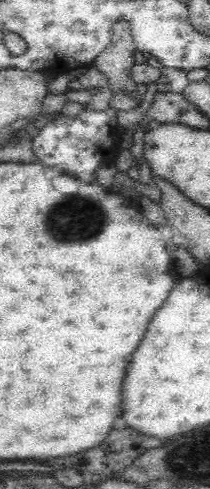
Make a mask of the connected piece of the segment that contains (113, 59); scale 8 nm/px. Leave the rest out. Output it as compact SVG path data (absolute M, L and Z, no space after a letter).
M120 16L110 26L108 46L93 60L93 64L110 79L113 91L135 91L136 85L126 77L126 70L135 63L132 56L134 51L130 21Z

